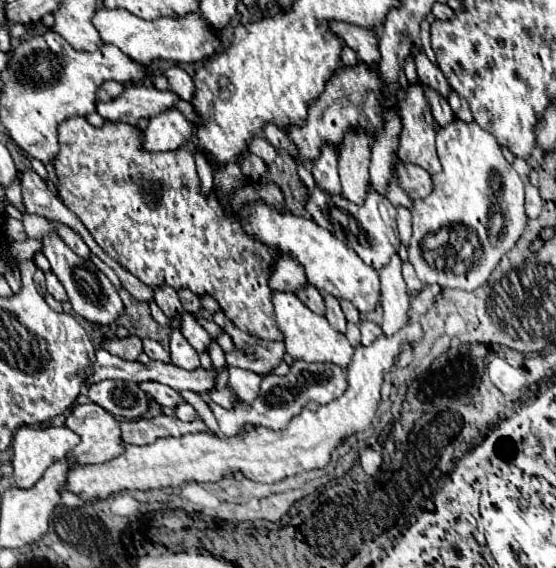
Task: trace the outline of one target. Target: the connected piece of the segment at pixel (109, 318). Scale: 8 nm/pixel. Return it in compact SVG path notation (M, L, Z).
M56 235L44 237L44 249L42 249L42 253L48 257L48 261L52 265L52 271L56 273L58 281L64 285L64 289L68 293L68 301L72 303L72 309L78 315L82 315L86 321L100 323L100 325L116 325L118 323L118 319L124 315L124 303L122 303L116 287L108 281L108 277L104 273L100 273L96 269L94 263L88 263L86 259L78 257Z

